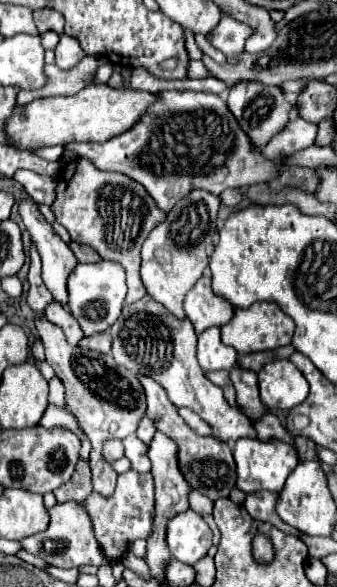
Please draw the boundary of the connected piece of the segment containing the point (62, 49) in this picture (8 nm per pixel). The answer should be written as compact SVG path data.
M66 34L60 36L60 42L56 46L56 66L62 70L70 70L74 68L82 58L84 58L84 50L80 50L80 44L76 42L76 38L70 38Z

